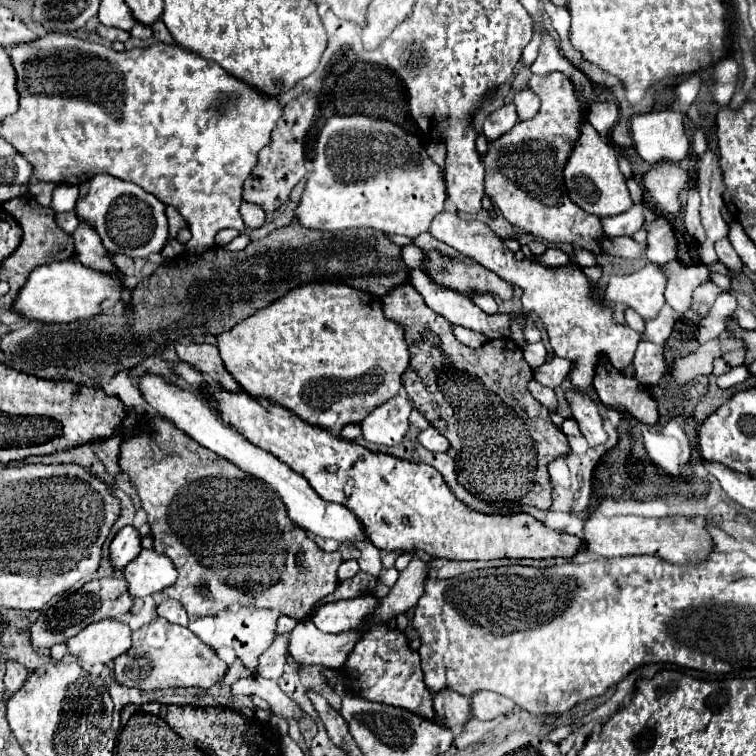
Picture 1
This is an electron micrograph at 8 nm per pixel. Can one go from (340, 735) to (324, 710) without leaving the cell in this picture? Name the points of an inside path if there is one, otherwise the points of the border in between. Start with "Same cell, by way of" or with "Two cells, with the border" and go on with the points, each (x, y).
Same cell, by way of (332, 723)

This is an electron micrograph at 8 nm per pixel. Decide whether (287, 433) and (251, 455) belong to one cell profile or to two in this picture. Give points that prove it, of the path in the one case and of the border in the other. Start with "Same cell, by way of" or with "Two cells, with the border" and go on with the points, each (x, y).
Two cells, with the border (226, 425), (235, 429), (243, 438), (252, 442), (255, 446), (263, 448), (263, 450), (282, 460), (297, 474)

